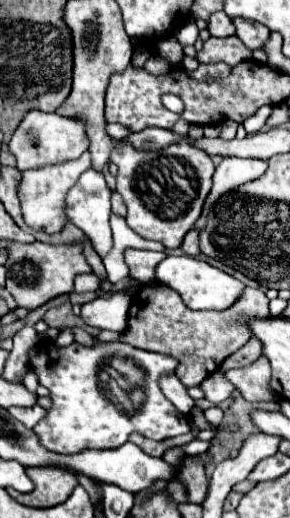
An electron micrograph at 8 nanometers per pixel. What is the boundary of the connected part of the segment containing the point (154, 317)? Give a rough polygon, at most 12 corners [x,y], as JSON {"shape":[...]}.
{"shape":[[162,282],[134,292],[116,340],[180,358],[198,386],[250,340],[230,318],[270,316],[246,286],[226,310],[190,310]]}

